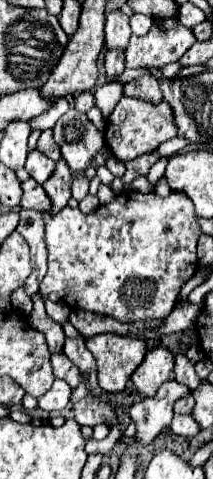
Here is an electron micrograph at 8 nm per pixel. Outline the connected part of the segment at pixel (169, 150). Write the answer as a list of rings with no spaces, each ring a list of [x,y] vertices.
[[[170,138],[168,142],[164,142],[160,148],[156,148],[156,154],[162,158],[162,156],[172,156],[176,154],[178,150],[182,150],[188,142],[182,140],[182,138]]]

